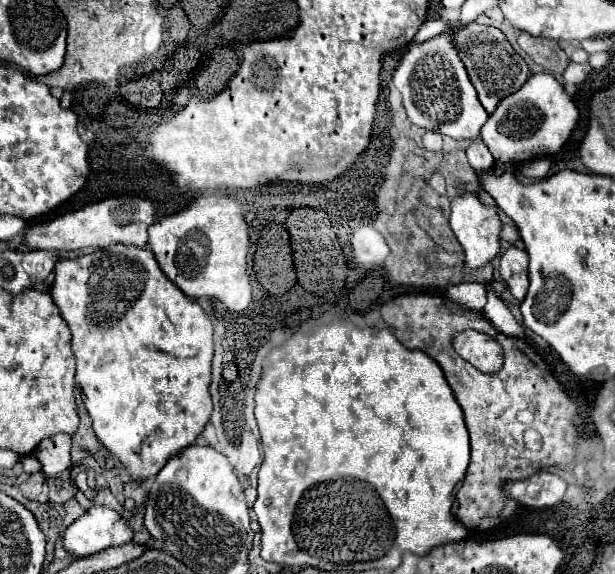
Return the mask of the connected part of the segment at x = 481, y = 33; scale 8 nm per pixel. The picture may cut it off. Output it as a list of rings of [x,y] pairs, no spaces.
[[[470,23],[456,33],[456,47],[468,69],[470,81],[474,83],[474,87],[478,91],[478,99],[488,115],[492,115],[496,111],[498,103],[504,97],[516,93],[530,77],[530,69],[528,69],[526,61],[512,49],[512,45],[504,37],[504,33],[496,27]]]

